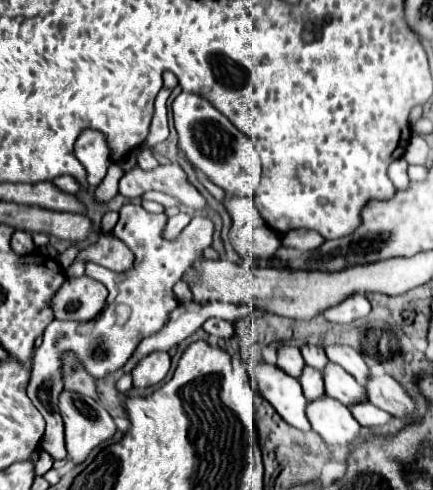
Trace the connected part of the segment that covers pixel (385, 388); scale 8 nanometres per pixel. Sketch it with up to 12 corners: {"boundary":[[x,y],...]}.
{"boundary":[[371,376],[369,402],[391,416],[415,414],[415,400],[391,376]]}

